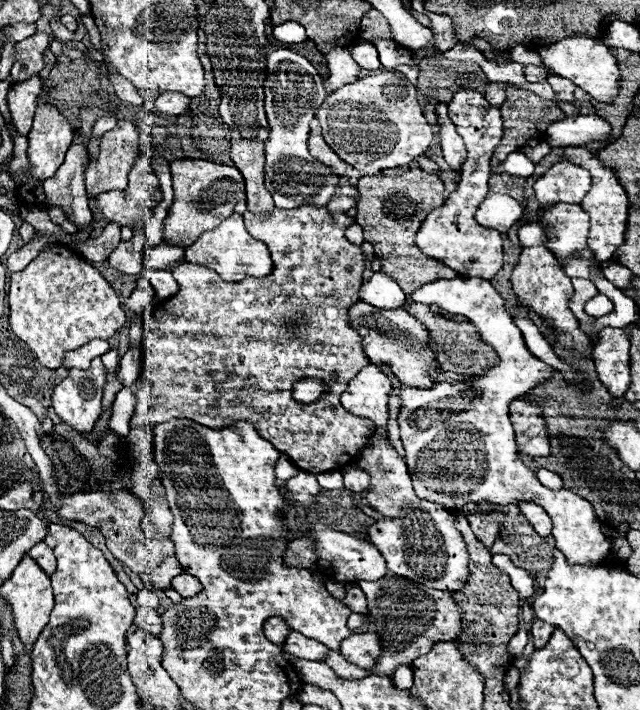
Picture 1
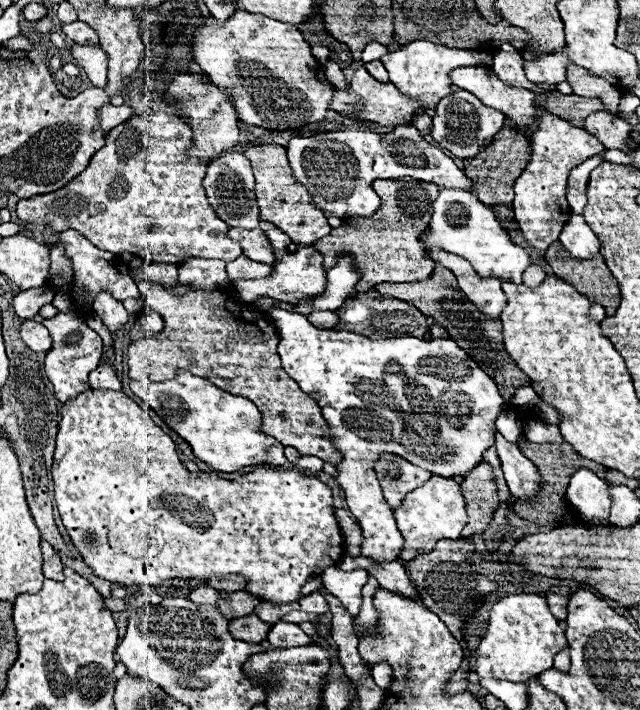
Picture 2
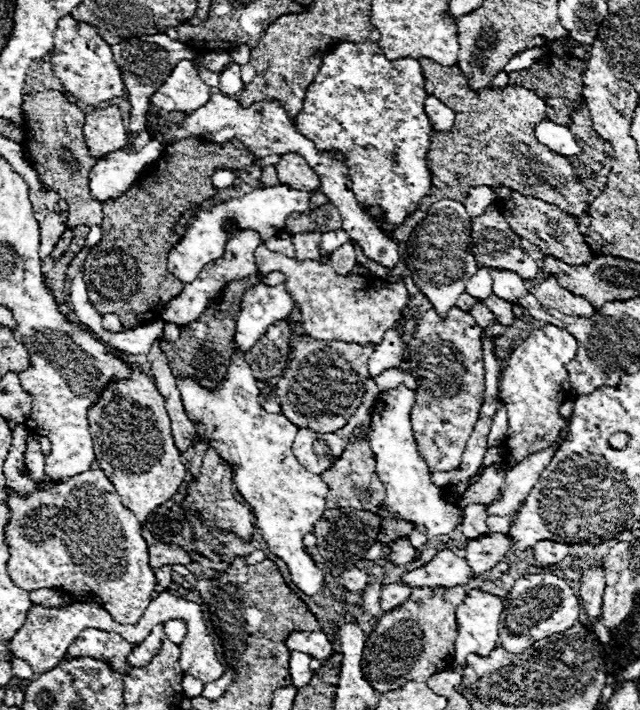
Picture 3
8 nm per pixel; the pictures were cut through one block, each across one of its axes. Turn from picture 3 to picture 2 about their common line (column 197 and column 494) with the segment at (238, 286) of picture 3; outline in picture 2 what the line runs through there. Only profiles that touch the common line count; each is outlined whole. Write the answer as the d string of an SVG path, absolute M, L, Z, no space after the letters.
M436 264L434 272L430 274L430 278L426 280L416 280L416 282L384 282L382 286L376 288L380 294L384 296L392 296L398 300L408 302L410 306L418 308L424 316L434 318L436 324L440 324L442 328L448 330L450 338L488 374L492 376L492 380L498 384L500 394L510 400L510 396L514 394L514 390L522 384L530 384L528 376L524 372L520 372L520 368L514 364L514 360L508 356L508 352L502 346L502 324L500 320L490 320L488 316L484 316L466 296L464 292L460 292L456 276L452 276L452 272L448 272L448 268Z

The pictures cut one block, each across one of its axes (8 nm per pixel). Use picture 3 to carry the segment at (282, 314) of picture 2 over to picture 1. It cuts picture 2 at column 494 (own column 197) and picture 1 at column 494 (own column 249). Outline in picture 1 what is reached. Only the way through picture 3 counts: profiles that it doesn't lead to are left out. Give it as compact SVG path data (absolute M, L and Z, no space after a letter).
M454 278L426 284L410 298L420 304L442 306L442 310L453 315L466 316L470 324L478 328L480 340L492 346L500 360L500 364L488 368L480 376L470 376L470 380L456 380L452 384L436 382L432 388L410 388L402 384L392 390L402 402L396 420L400 424L408 472L418 496L442 504L444 508L462 508L472 498L476 504L492 502L500 506L532 500L550 514L556 548L568 562L600 566L610 544L604 542L602 522L596 518L592 504L570 490L544 488L516 452L508 406L512 400L540 384L540 380L548 380L552 368L530 354L522 332L504 308L502 296L488 280Z

